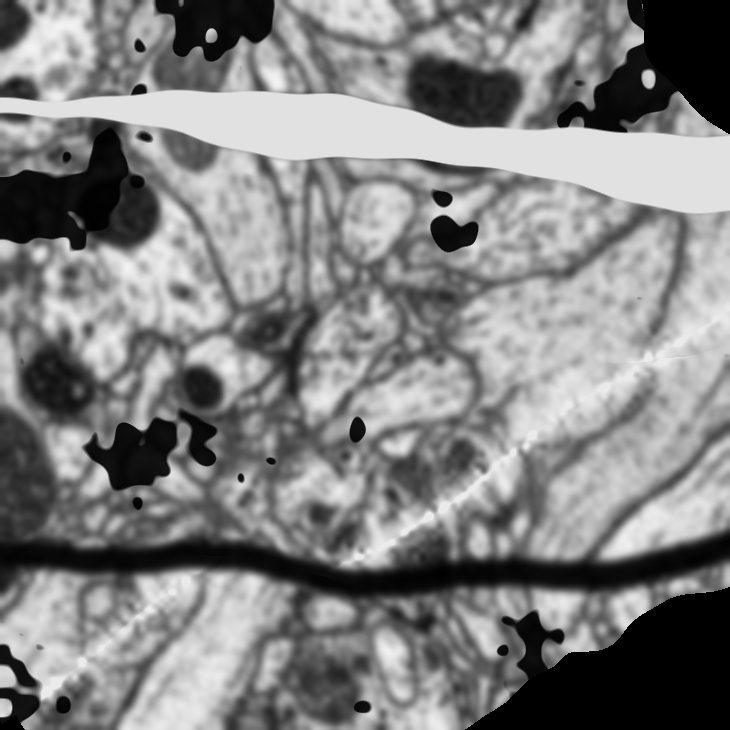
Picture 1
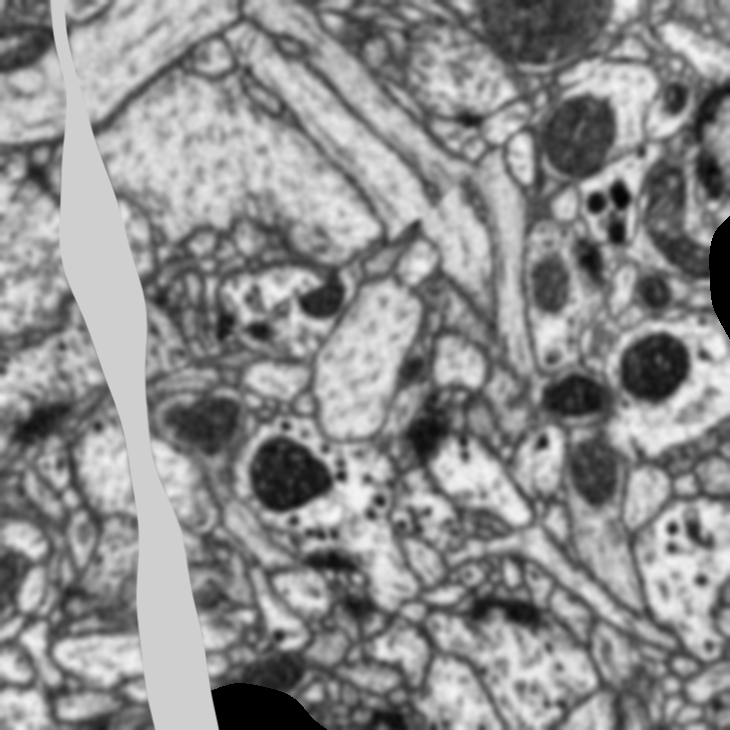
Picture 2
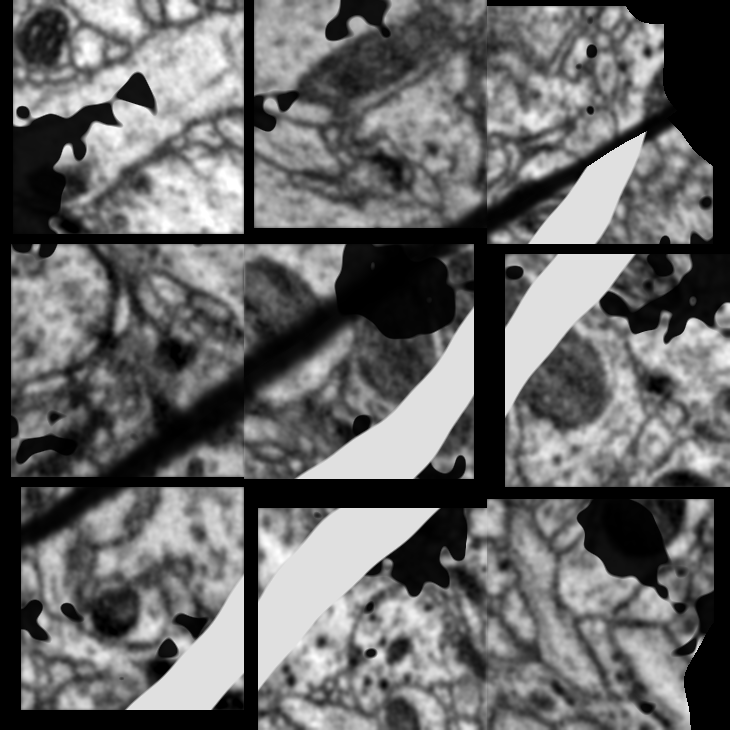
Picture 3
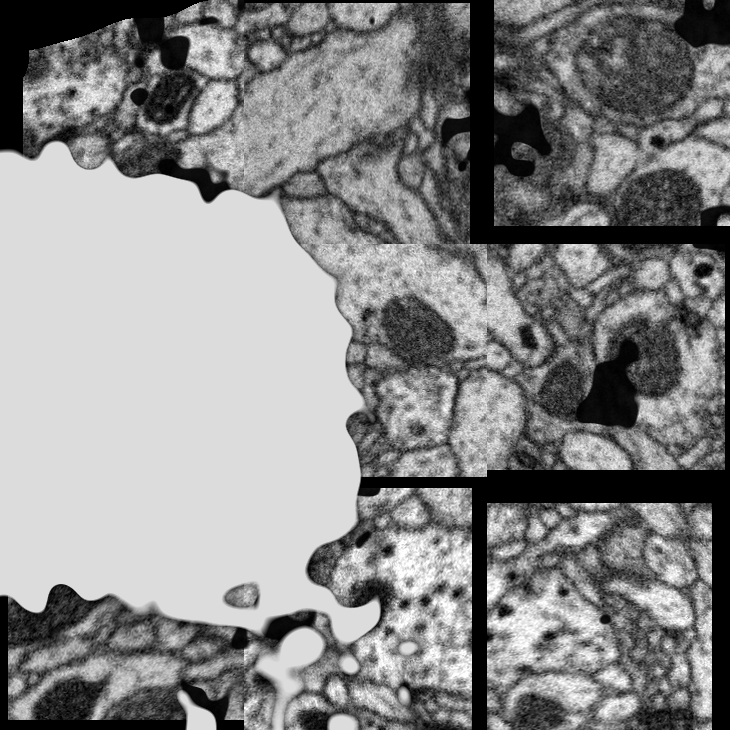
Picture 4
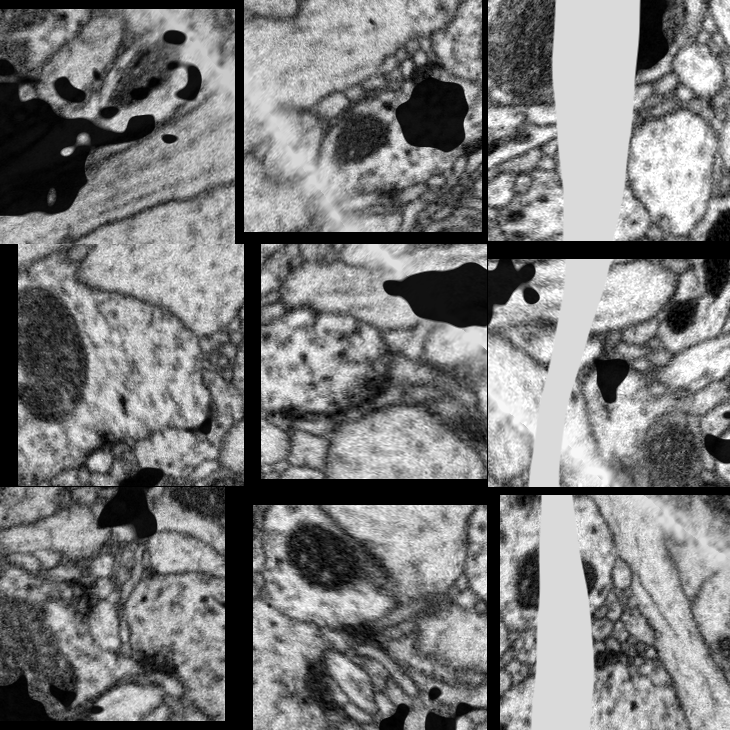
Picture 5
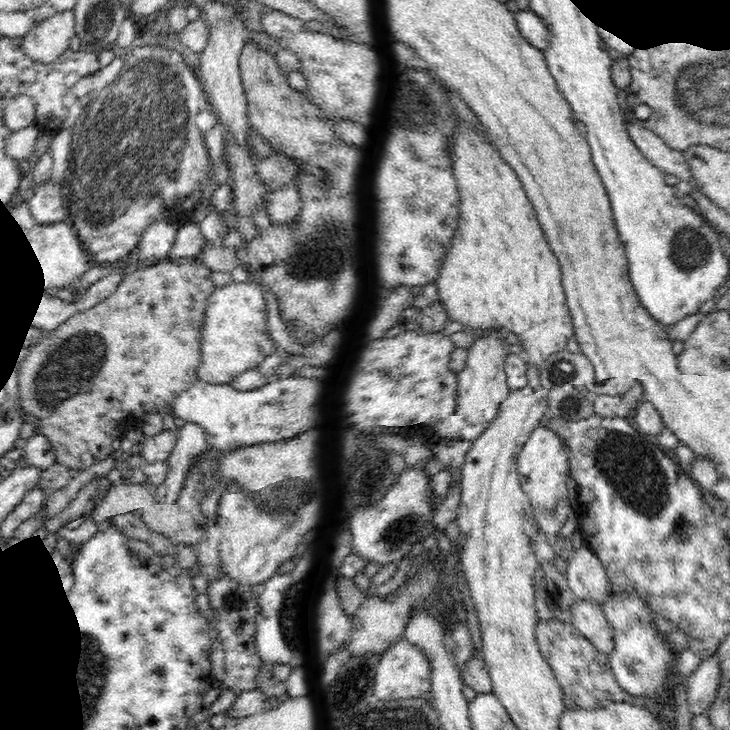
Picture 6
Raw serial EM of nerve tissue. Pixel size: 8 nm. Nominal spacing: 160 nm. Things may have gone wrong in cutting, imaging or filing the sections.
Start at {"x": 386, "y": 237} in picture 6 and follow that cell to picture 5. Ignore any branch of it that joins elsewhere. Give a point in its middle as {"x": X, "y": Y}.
{"x": 71, "y": 362}

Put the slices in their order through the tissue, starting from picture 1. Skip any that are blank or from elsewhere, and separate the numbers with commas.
1, 6, 5, 2, 4, 3

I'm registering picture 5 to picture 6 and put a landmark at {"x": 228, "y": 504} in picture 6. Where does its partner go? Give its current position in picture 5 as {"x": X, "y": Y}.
{"x": 428, "y": 668}

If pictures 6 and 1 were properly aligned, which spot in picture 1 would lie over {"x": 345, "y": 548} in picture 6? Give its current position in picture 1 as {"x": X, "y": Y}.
{"x": 182, "y": 335}

